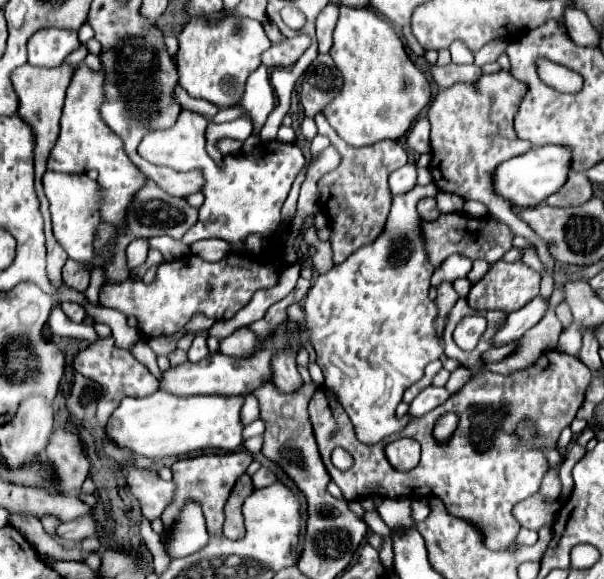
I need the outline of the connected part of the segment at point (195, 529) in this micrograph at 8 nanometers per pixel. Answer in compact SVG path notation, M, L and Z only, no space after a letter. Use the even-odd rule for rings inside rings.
M187 502L177 524L173 526L171 534L165 540L165 552L171 558L181 558L199 552L199 548L205 548L209 540L205 518L201 512L201 506L195 502Z

